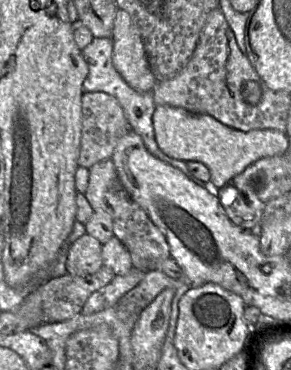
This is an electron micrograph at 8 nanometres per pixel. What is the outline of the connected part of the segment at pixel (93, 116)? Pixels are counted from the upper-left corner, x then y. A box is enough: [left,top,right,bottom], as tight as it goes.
[78,92,130,169]

